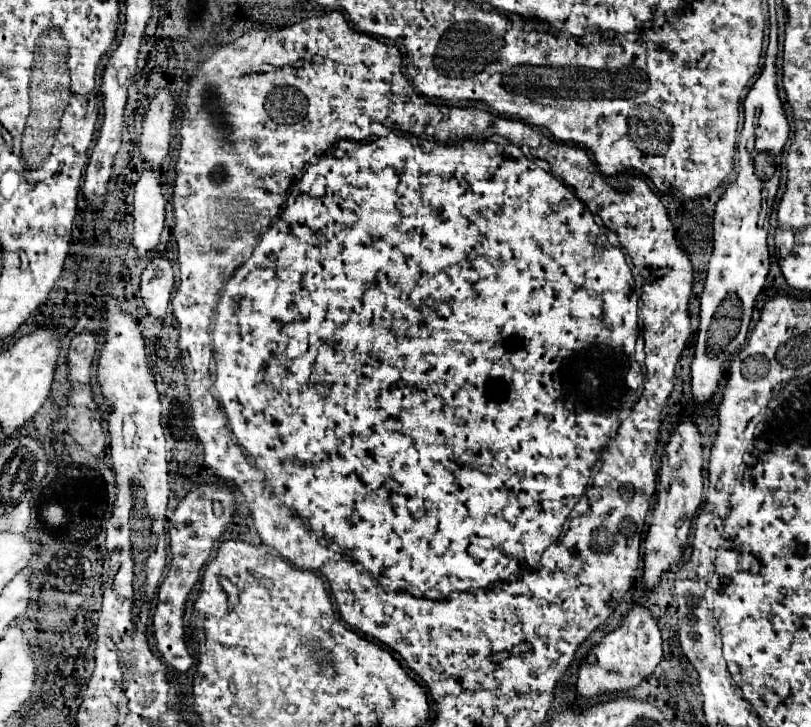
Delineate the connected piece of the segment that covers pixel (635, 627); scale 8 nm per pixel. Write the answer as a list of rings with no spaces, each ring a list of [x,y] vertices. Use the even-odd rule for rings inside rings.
[[[634,606],[622,618],[620,626],[606,634],[596,648],[592,648],[594,660],[581,663],[578,671],[578,694],[582,696],[604,696],[620,690],[630,690],[648,678],[658,662],[662,660],[662,638],[656,618],[648,608]]]

